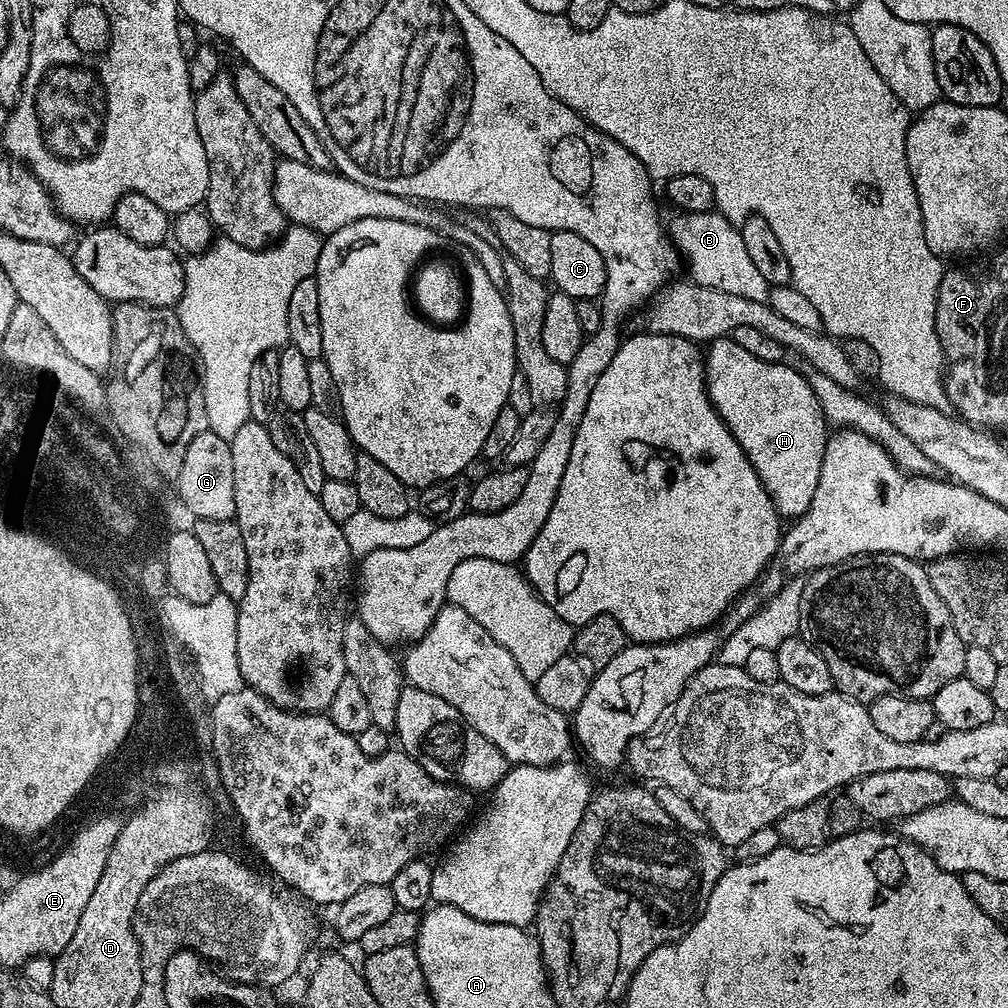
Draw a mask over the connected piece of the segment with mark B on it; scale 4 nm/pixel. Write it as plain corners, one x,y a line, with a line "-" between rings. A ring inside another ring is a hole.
716,209
710,211
677,213
667,223
666,232
679,253
686,256
691,281
711,289
723,290
726,294
737,295
750,301
767,303
772,287
760,275
743,245
741,232
737,225
729,222

